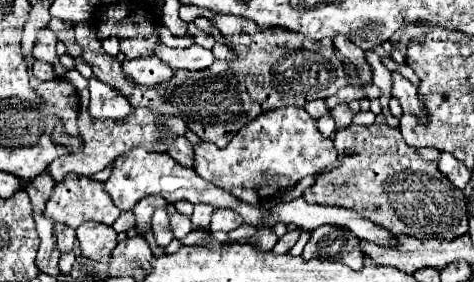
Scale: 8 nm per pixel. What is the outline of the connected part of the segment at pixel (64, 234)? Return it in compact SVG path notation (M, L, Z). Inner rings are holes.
M55 224L55 236L57 236L57 246L61 252L71 252L75 244L75 230L65 226L65 224Z

